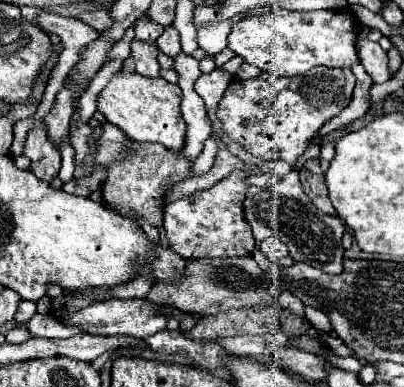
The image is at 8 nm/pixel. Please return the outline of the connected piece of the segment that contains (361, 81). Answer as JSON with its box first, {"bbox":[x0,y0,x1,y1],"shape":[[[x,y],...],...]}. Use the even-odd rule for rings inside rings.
{"bbox":[312,63,372,145],"shape":[[[356,63],[352,67],[352,73],[356,75],[356,89],[354,89],[354,97],[352,97],[350,105],[346,105],[346,109],[342,113],[338,113],[338,117],[332,117],[326,125],[322,125],[322,129],[318,131],[318,135],[312,137],[312,143],[320,145],[322,139],[328,133],[332,133],[332,131],[336,131],[336,129],[352,123],[352,121],[356,121],[360,117],[364,117],[364,113],[368,111],[368,107],[370,107],[370,85],[372,85],[372,79],[368,77],[368,73],[364,71],[364,67],[360,63]]]}

